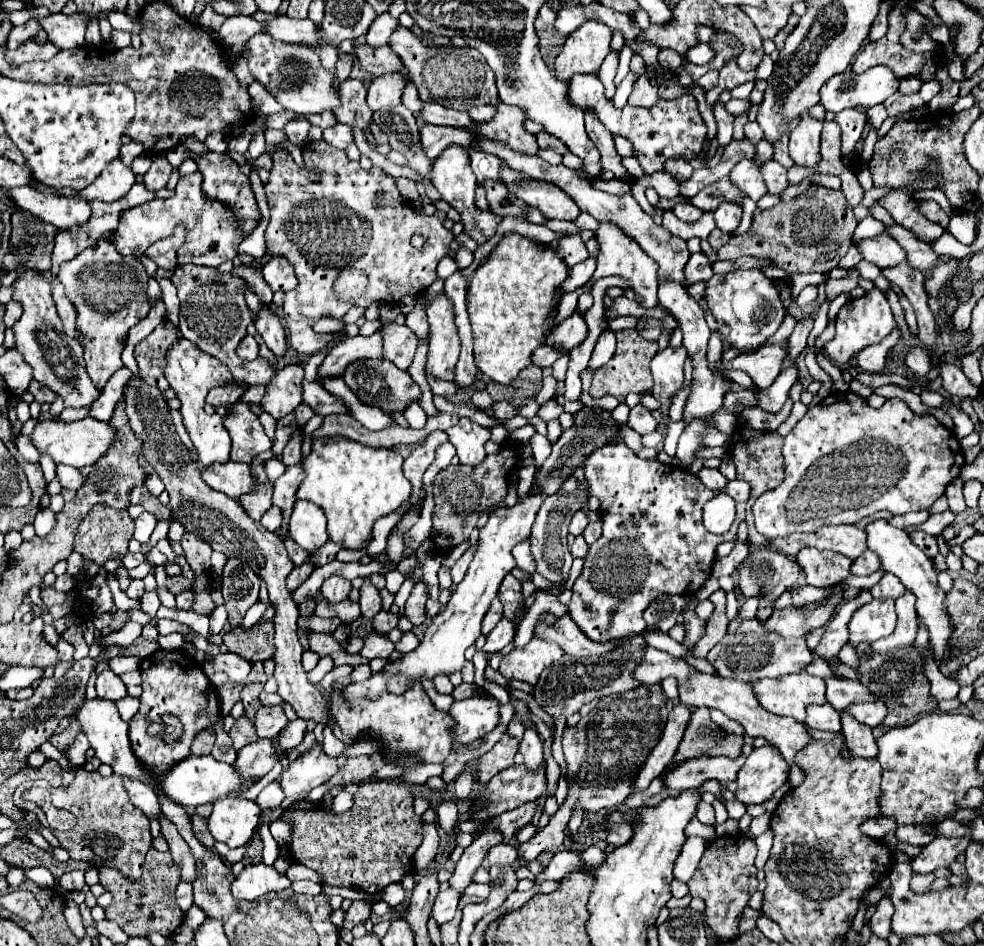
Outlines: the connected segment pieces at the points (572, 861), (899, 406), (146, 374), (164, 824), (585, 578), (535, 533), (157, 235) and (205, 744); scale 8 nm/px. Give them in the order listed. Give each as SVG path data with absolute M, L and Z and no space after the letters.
M561 850L561 852L557 852L557 854L551 858L551 862L541 870L541 874L537 874L535 882L537 882L537 884L545 882L545 876L553 876L553 880L559 882L565 874L569 874L569 872L573 872L573 870L581 870L581 866L583 866L583 862L581 862L581 858L579 858L577 852Z
M833 392L819 404L811 406L797 426L785 436L783 458L785 480L777 488L759 496L753 504L755 528L765 538L783 538L793 532L811 534L821 526L855 524L857 520L879 510L905 514L911 510L931 508L931 504L943 494L945 486L965 464L959 440L953 434L951 452L951 430L933 414L917 416L907 408L905 402L897 398L887 400L881 408L871 408L865 398L853 392Z
M163 320L147 338L143 338L135 348L135 358L139 364L141 378L147 384L157 386L159 390L167 390L169 382L165 380L165 356L171 344L179 338L179 328L171 320Z
M161 818L161 834L167 838L173 862L181 870L181 882L193 882L197 876L197 870L195 870L195 858L187 846L187 842L179 836L177 828L167 818Z
M609 444L595 450L585 462L587 494L601 500L601 520L603 534L597 542L589 546L585 556L583 572L573 584L573 598L569 604L569 614L593 638L595 642L609 642L609 638L631 638L643 632L645 620L643 610L657 594L681 594L693 596L705 580L711 576L715 564L715 550L721 542L733 540L739 524L745 520L745 504L749 500L749 484L743 480L727 482L725 490L737 502L737 518L727 534L711 534L703 526L703 506L715 498L717 492L709 490L695 474L673 464L661 464L657 460L643 460L625 444Z
M569 478L569 482L565 482L565 490L561 490L561 494L553 494L553 498L545 498L545 502L541 504L541 510L537 512L537 520L533 524L531 538L529 538L531 552L533 552L533 558L537 564L537 572L549 582L567 584L567 580L569 580L573 556L567 546L567 524L569 524L569 518L575 514L575 510L581 510L583 500L587 500L585 484L579 486L575 482L575 478Z
M195 172L191 176L185 176L179 180L175 188L175 196L167 200L151 200L141 206L129 208L121 214L119 226L113 230L113 236L109 242L115 246L115 250L121 256L141 256L153 242L165 238L167 234L173 234L173 228L177 224L187 226L187 240L177 250L179 264L203 264L203 266L219 266L225 260L233 260L237 256L237 246L241 238L237 238L237 226L229 222L225 214L225 208L219 206L219 202L209 202L205 194L201 194L201 172Z
M207 728L207 730L203 730L201 734L197 734L197 738L193 740L193 744L191 744L191 754L197 754L197 756L211 754L213 744L215 744L215 730L213 730L213 728Z

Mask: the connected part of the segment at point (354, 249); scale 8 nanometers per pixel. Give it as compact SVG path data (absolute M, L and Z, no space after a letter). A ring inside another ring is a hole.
M325 140L311 142L303 148L303 158L305 166L297 166L293 158L285 150L277 150L273 154L273 168L271 168L271 178L265 184L265 194L267 202L271 208L271 220L265 230L265 242L271 252L271 256L285 256L293 266L295 266L295 276L297 276L297 288L285 292L283 300L283 316L285 324L289 330L289 342L291 348L297 350L299 354L315 354L331 344L335 344L343 332L329 332L329 334L317 334L313 332L313 324L319 322L321 318L331 318L341 322L343 316L351 306L369 306L373 302L383 302L383 304L397 304L405 296L419 298L435 280L435 268L443 256L447 256L447 250L451 246L453 232L445 228L447 214L445 212L435 212L433 216L427 216L423 210L413 208L409 200L401 196L397 190L395 178L385 174L381 168L369 168L363 170L359 162L353 162L347 158L343 150L337 150L329 146ZM317 172L321 180L313 182L309 180L309 174ZM375 192L383 192L381 204L375 208ZM413 236L423 236L425 244L421 250L411 246ZM355 266L367 272L369 284L367 292L363 298L359 298L355 304L351 302L341 302L333 296L333 280L337 274L347 268Z

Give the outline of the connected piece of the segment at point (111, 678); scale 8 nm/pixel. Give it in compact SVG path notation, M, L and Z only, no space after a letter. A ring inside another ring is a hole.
M105 670L105 672L101 672L97 676L97 696L115 702L119 698L125 698L127 696L127 690L125 690L123 680L115 672Z

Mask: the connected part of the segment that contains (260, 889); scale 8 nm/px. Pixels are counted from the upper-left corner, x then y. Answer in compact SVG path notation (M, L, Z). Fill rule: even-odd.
M251 864L245 866L239 878L233 880L233 896L239 900L255 902L257 898L269 894L269 892L281 892L291 886L289 878L285 874L279 874L273 866L265 864Z

